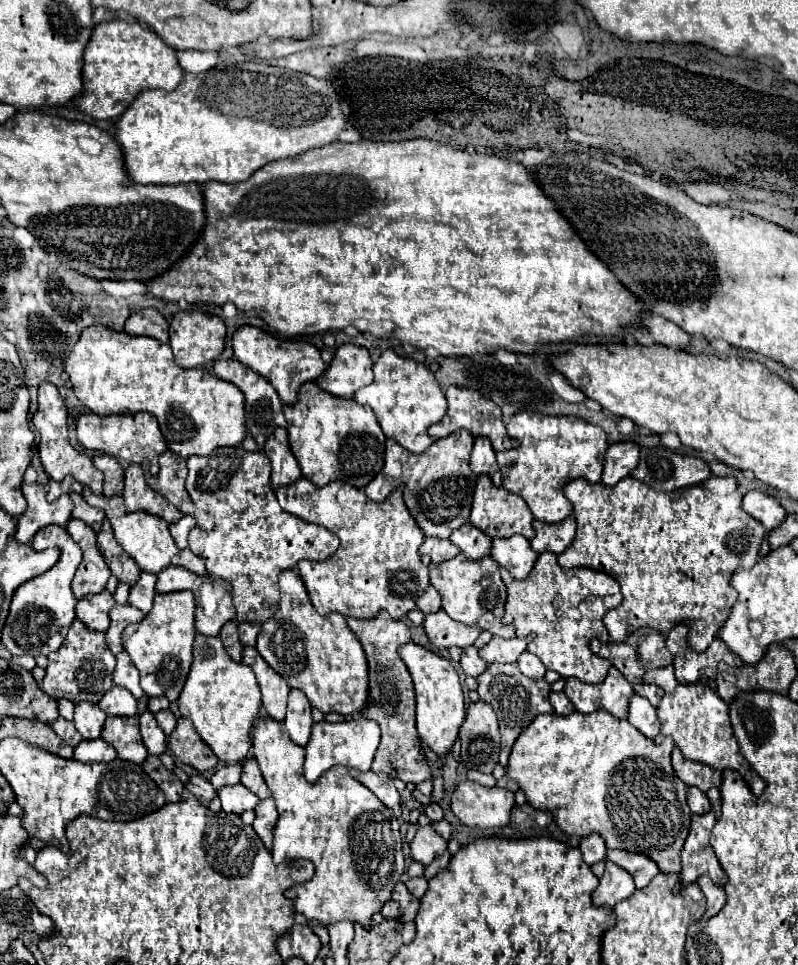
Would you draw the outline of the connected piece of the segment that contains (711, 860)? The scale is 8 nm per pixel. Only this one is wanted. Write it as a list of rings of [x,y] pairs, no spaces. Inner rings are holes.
[[[693,814],[691,816],[691,830],[685,840],[685,846],[681,850],[681,862],[683,870],[679,874],[681,884],[689,886],[693,884],[699,876],[709,874],[709,878],[717,884],[723,886],[727,882],[727,876],[723,868],[719,866],[719,860],[709,846],[709,834],[711,828],[715,826],[715,814]]]

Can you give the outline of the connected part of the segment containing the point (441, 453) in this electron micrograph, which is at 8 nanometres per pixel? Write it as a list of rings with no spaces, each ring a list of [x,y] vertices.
[[[457,430],[445,438],[435,440],[423,454],[409,454],[395,440],[387,440],[385,466],[363,490],[371,500],[383,502],[389,492],[403,484],[403,500],[423,534],[435,538],[449,538],[453,530],[457,530],[469,520],[477,480],[477,476],[469,468],[471,450],[473,436],[465,430]]]

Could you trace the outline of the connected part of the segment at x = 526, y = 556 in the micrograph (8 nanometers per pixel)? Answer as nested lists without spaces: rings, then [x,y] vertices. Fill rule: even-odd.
[[[511,536],[511,538],[493,540],[491,556],[493,560],[499,562],[499,566],[507,568],[513,578],[523,580],[531,572],[539,554],[533,552],[525,536]]]

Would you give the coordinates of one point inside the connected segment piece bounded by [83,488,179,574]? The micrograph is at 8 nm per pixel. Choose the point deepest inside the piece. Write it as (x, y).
(147, 540)

